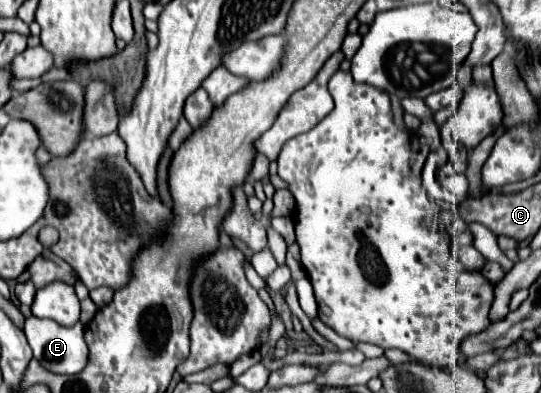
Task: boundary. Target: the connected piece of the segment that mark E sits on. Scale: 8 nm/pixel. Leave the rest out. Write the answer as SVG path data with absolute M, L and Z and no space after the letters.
M27 317L25 319L25 327L23 327L29 345L33 349L33 357L49 371L57 373L57 375L73 375L79 373L85 363L87 363L87 343L85 343L85 325L83 323L75 323L71 327L63 327L55 321L49 319L37 319L37 317Z

